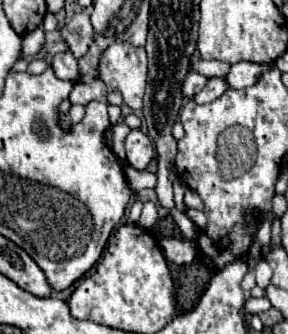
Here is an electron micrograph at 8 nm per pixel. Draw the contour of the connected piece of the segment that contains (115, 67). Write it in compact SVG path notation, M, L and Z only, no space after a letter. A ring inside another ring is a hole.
M127 41L109 45L99 59L97 77L105 83L107 91L119 91L123 103L131 109L141 109L147 85L147 55L143 47Z

